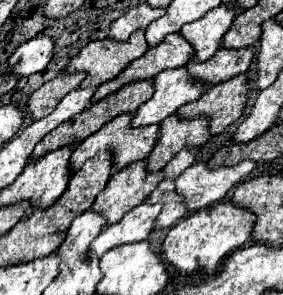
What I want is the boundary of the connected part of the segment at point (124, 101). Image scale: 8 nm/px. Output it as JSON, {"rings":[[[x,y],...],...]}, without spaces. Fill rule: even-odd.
{"rings":[[[138,80],[138,82],[126,84],[126,86],[120,88],[118,92],[106,96],[104,100],[100,100],[100,102],[92,104],[90,108],[82,110],[78,116],[70,118],[66,124],[60,124],[58,128],[54,128],[54,132],[50,132],[50,136],[46,136],[46,138],[40,140],[40,144],[34,148],[34,154],[30,154],[30,162],[36,160],[36,158],[40,158],[40,156],[44,156],[44,154],[50,154],[50,152],[54,152],[54,150],[58,150],[58,148],[80,144],[80,142],[86,140],[90,134],[94,134],[94,132],[100,130],[106,122],[110,122],[112,118],[116,118],[116,116],[120,116],[120,114],[134,114],[134,112],[138,110],[138,106],[144,104],[146,100],[150,100],[150,96],[154,94],[154,88],[152,88],[150,82],[152,82],[152,80]]]}

